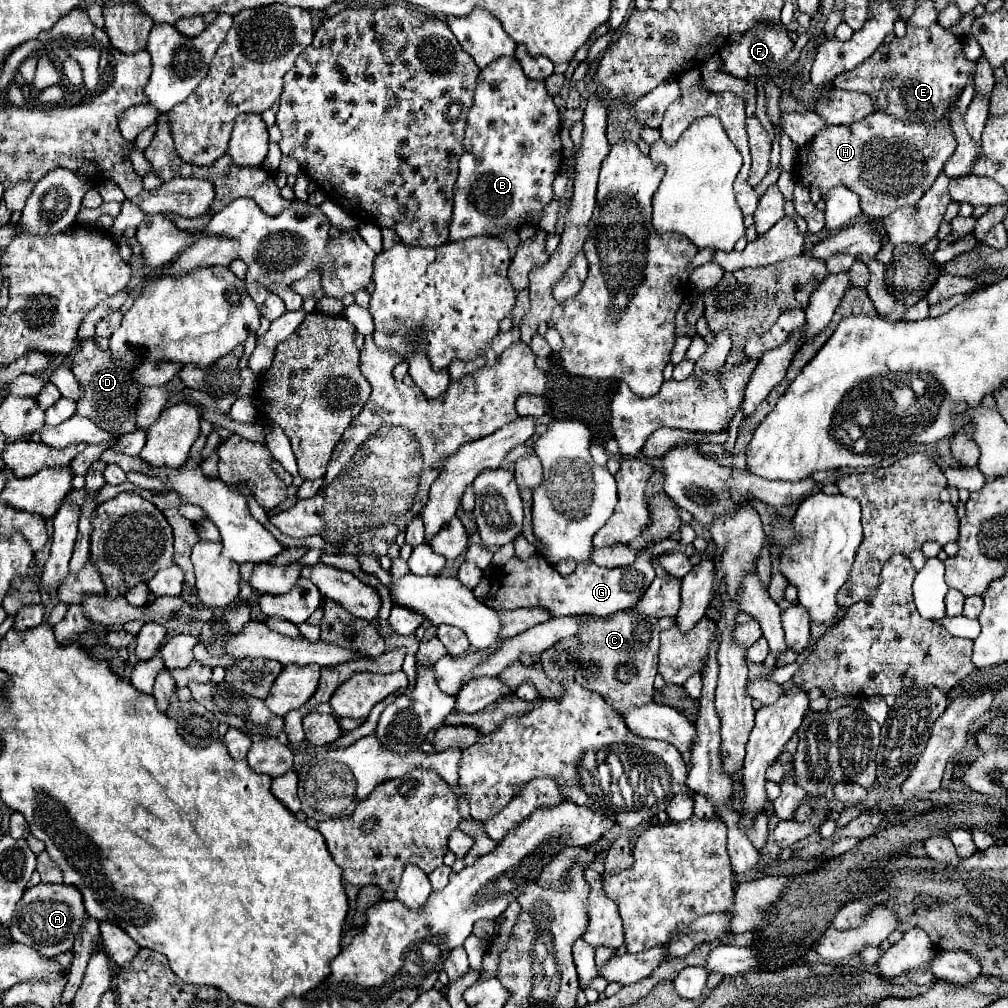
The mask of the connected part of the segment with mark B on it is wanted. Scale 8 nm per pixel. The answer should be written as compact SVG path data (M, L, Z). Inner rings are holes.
M498 58L480 70L476 80L474 104L468 112L464 134L464 152L460 156L460 172L454 188L454 214L450 224L450 240L466 240L480 234L502 236L504 228L526 214L536 214L554 200L552 182L562 162L558 108L546 92L544 82L524 76L516 58Z

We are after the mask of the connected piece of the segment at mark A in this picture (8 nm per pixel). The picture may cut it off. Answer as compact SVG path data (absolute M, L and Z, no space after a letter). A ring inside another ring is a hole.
M38 884L34 888L28 888L20 898L20 902L16 904L16 914L12 916L10 924L10 936L14 942L26 944L34 948L38 954L52 958L72 950L76 936L84 930L84 920L86 910L82 894L76 890L76 886Z

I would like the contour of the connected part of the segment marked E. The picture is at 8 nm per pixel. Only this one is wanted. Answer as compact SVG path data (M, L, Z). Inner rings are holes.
M906 22L904 38L892 40L890 44L878 48L876 54L872 54L872 58L868 58L868 62L862 62L854 70L840 74L840 78L834 80L834 88L868 94L876 100L880 110L886 114L892 114L898 118L908 118L910 122L930 124L930 122L944 118L952 98L956 98L964 90L970 76L972 76L972 64L964 58L960 38L956 38L950 30L944 30L940 24L932 24L926 30L920 30L914 24Z

